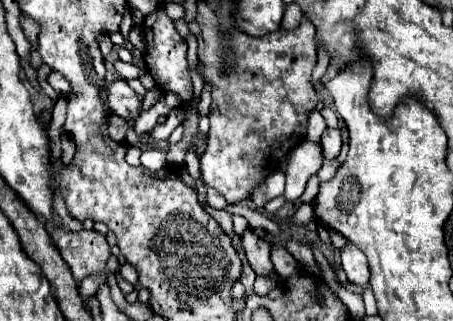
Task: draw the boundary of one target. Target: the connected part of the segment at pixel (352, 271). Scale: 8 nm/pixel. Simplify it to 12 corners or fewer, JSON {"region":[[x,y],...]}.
{"region":[[354,244],[342,248],[348,282],[366,286],[370,272],[366,256]]}

